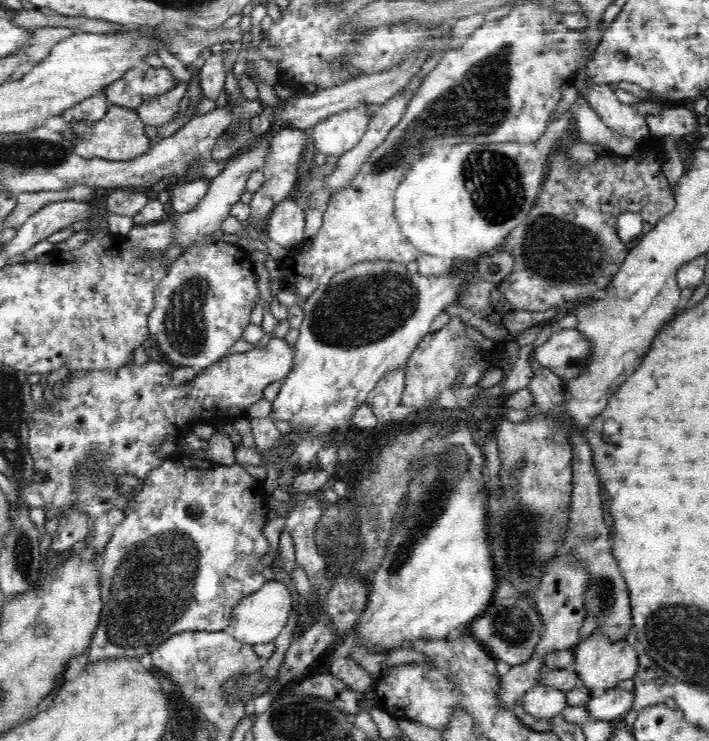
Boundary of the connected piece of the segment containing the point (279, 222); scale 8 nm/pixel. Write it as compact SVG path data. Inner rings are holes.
M290 194L288 198L284 198L284 202L280 202L274 208L264 232L276 244L280 244L284 248L290 248L290 246L294 248L294 246L302 244L304 226L306 226L304 208Z

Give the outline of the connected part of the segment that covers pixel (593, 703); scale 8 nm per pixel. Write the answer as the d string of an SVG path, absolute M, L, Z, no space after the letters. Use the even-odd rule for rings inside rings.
M622 684L610 688L608 692L594 694L592 700L586 704L586 708L598 720L618 722L626 718L626 714L634 708L634 700L636 700L634 690L628 690L626 684Z

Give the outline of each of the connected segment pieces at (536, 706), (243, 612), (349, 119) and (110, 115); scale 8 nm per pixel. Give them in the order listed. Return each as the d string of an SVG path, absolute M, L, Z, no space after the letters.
M538 684L532 690L528 690L522 696L522 706L526 712L530 712L534 718L554 718L556 714L564 712L568 708L566 692L556 690L552 686Z
M268 580L258 592L246 596L232 612L232 622L230 622L230 634L248 646L254 644L268 644L274 642L280 632L288 626L290 620L290 612L294 608L294 598L292 592L288 590L286 584L278 582L278 580Z
M358 108L358 110L344 110L340 114L332 114L330 118L322 120L320 124L316 124L312 128L312 136L314 136L314 144L316 144L316 150L320 154L320 160L324 156L342 156L346 152L350 152L352 148L358 146L358 142L364 138L366 130L368 130L368 124L370 124L370 118Z
M108 106L108 112L96 120L96 122L86 122L82 120L72 120L68 122L68 128L72 130L72 136L76 140L74 144L74 154L92 160L92 158L104 158L104 160L132 160L138 158L140 154L148 152L150 146L150 138L144 132L144 120L140 118L136 108L122 108L122 106Z

